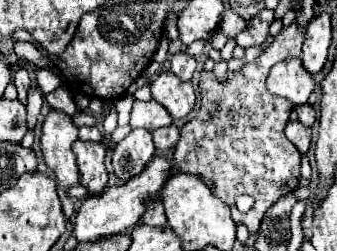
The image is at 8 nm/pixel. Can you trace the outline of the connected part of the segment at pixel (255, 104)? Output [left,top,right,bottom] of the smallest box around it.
[174,21,304,235]

